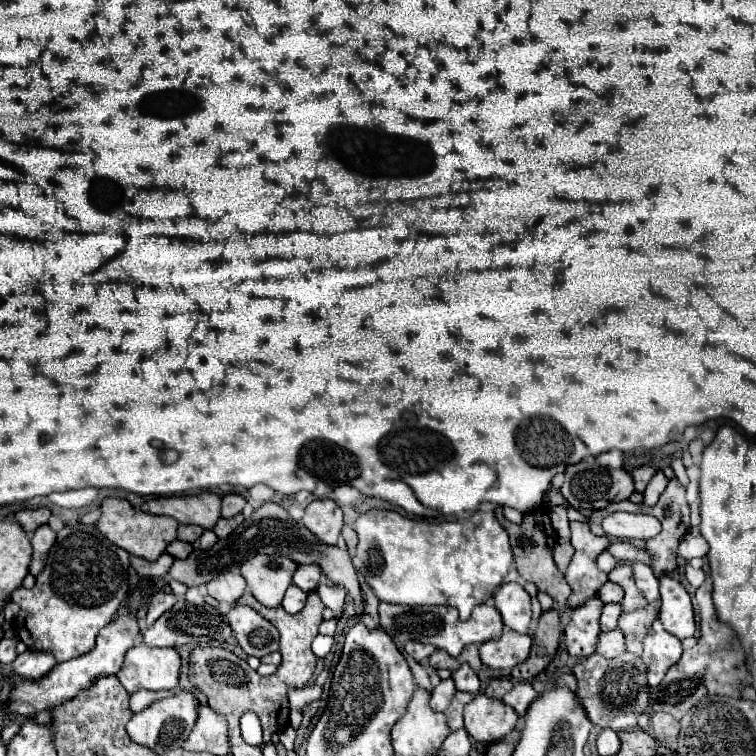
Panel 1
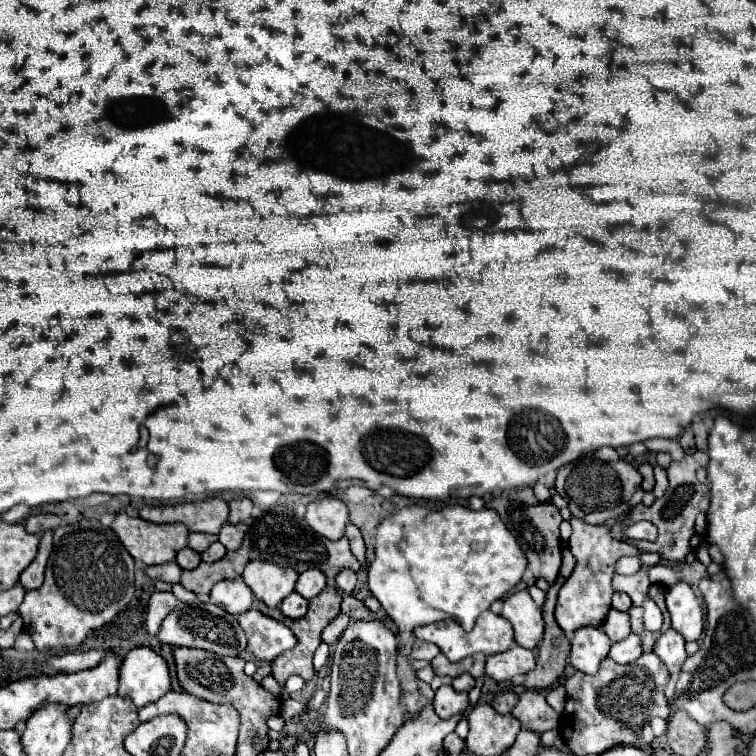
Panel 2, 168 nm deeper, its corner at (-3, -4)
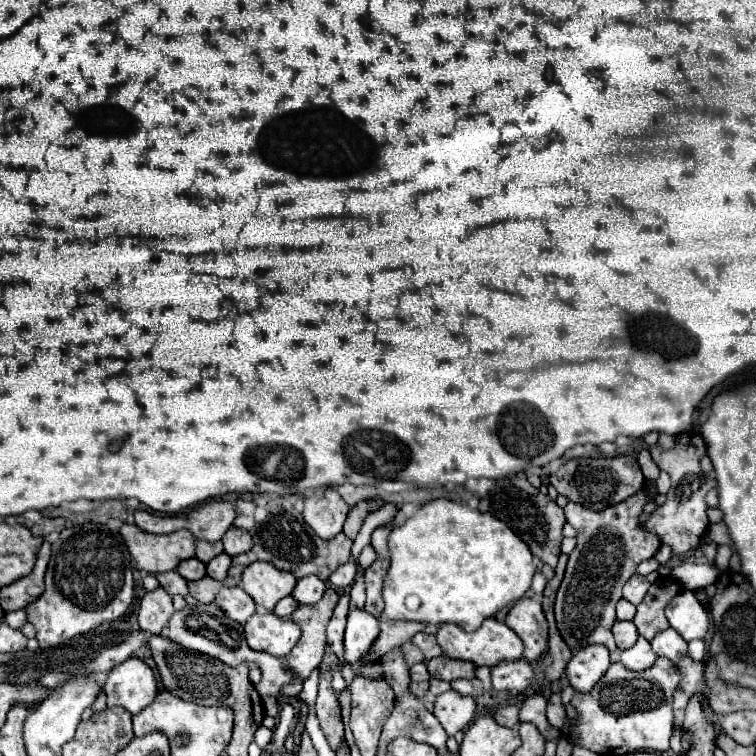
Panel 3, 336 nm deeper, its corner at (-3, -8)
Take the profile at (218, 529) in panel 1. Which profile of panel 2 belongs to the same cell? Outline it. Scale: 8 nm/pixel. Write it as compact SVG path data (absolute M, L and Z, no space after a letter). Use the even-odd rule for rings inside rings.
M225 524L219 532L219 542L227 548L227 550L237 550L241 548L243 536L245 536L247 526L245 524Z

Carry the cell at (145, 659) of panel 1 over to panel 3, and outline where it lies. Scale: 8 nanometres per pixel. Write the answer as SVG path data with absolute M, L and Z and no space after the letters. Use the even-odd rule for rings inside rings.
M129 658L117 664L103 688L109 706L123 706L131 714L145 710L159 694L155 674L141 658Z

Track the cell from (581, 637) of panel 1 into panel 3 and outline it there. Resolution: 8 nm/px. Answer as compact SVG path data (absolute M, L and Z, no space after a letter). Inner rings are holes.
M603 644L585 646L577 650L571 662L567 664L567 678L575 690L589 692L607 672L609 664L611 664L609 648L605 648Z

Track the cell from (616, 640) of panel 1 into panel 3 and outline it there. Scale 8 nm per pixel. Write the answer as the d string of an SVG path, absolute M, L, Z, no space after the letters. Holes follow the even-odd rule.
M639 636L637 644L633 644L627 650L621 650L617 660L621 664L625 664L625 668L629 668L629 670L645 670L645 668L649 668L655 662L655 658L657 656L653 654L651 644L643 636Z

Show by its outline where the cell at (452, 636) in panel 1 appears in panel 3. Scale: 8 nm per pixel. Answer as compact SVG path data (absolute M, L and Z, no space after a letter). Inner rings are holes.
M487 618L481 628L477 632L463 632L461 628L457 628L457 624L443 624L437 632L435 632L435 640L437 644L443 648L443 654L453 658L453 660L471 660L477 666L495 666L503 660L517 660L523 656L523 644L521 638L507 628L507 624L495 620L495 618Z

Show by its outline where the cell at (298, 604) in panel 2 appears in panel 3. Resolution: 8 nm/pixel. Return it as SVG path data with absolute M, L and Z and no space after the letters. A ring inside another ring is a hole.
M285 596L283 600L277 602L277 606L275 606L273 612L275 612L279 618L289 618L289 616L295 612L297 606L299 606L299 602L297 602L293 596Z

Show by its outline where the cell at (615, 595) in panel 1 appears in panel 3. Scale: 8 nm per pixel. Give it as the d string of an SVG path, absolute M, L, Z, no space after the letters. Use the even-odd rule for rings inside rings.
M621 598L617 602L617 620L633 620L633 616L635 616L635 606Z

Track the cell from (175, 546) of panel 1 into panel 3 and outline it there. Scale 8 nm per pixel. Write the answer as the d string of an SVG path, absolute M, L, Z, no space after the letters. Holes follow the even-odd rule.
M189 558L189 560L183 560L179 566L177 566L177 572L185 578L185 580L199 580L205 576L205 564L197 558Z

